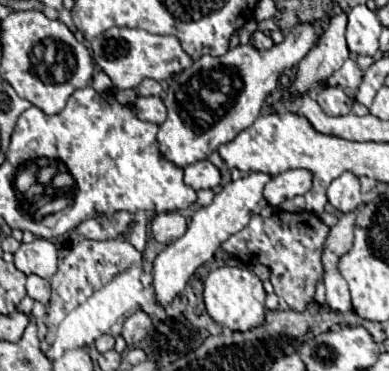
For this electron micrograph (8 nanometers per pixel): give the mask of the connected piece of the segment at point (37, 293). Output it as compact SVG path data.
M30 275L28 281L26 281L26 291L28 291L28 297L32 297L34 301L40 301L40 303L48 305L52 285L50 285L48 279L42 279L38 275Z

